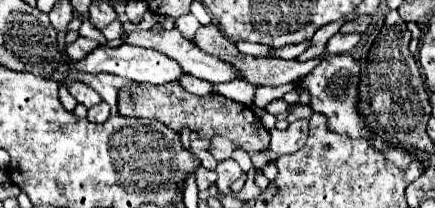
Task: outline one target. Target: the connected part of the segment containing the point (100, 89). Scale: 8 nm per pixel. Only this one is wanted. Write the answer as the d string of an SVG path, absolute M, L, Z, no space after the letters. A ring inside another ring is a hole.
M68 63L68 75L64 77L62 83L72 83L72 81L80 81L88 87L92 87L100 97L102 101L106 101L110 105L110 113L116 115L116 99L118 99L118 89L122 85L128 85L130 81L128 79L122 79L118 75L106 75L106 73L98 73L98 75L88 75L88 73L82 73L78 71L72 63Z

